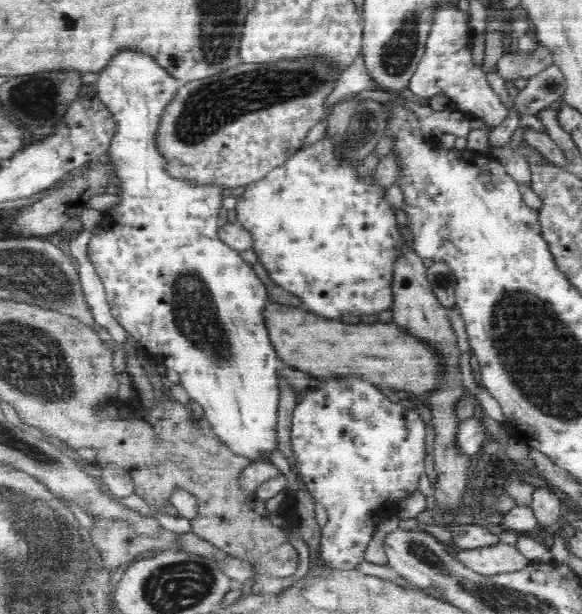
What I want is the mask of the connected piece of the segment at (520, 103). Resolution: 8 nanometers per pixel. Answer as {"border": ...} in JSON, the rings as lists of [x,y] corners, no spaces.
{"border":[[[556,64],[549,65],[527,80],[528,84],[513,99],[512,113],[535,115],[543,107],[556,106],[562,101],[566,78]]]}

